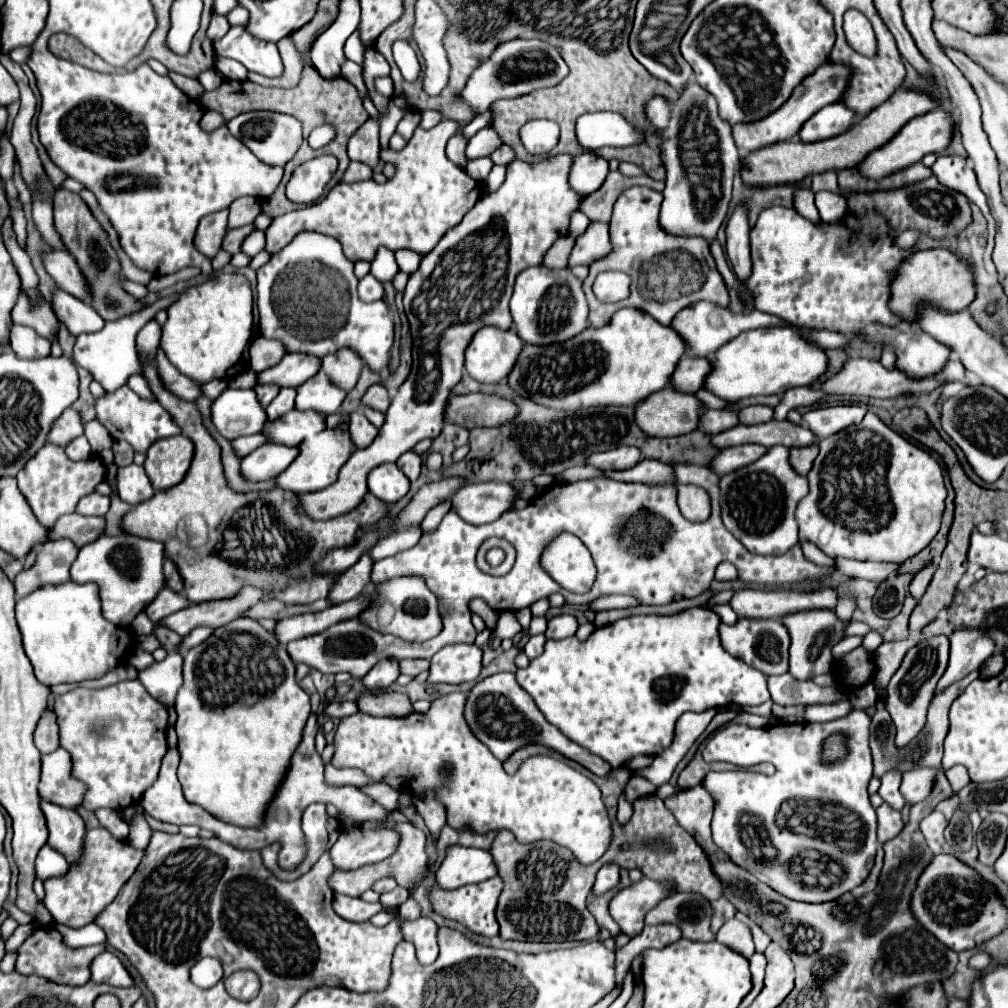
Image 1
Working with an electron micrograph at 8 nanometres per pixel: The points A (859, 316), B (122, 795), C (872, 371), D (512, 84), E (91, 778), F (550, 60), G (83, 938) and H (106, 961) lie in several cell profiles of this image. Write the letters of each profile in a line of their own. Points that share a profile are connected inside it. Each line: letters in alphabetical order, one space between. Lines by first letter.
A
B E
C
D F
G
H

